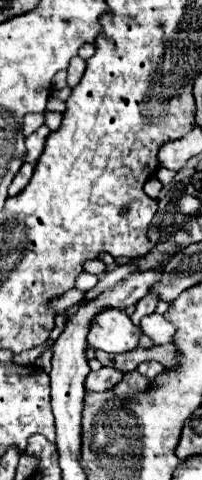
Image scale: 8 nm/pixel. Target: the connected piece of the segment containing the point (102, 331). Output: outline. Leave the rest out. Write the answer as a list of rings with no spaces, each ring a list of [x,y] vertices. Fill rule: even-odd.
[[[103,309],[91,321],[87,341],[89,345],[107,353],[125,353],[137,347],[141,329],[131,323],[123,309]]]

